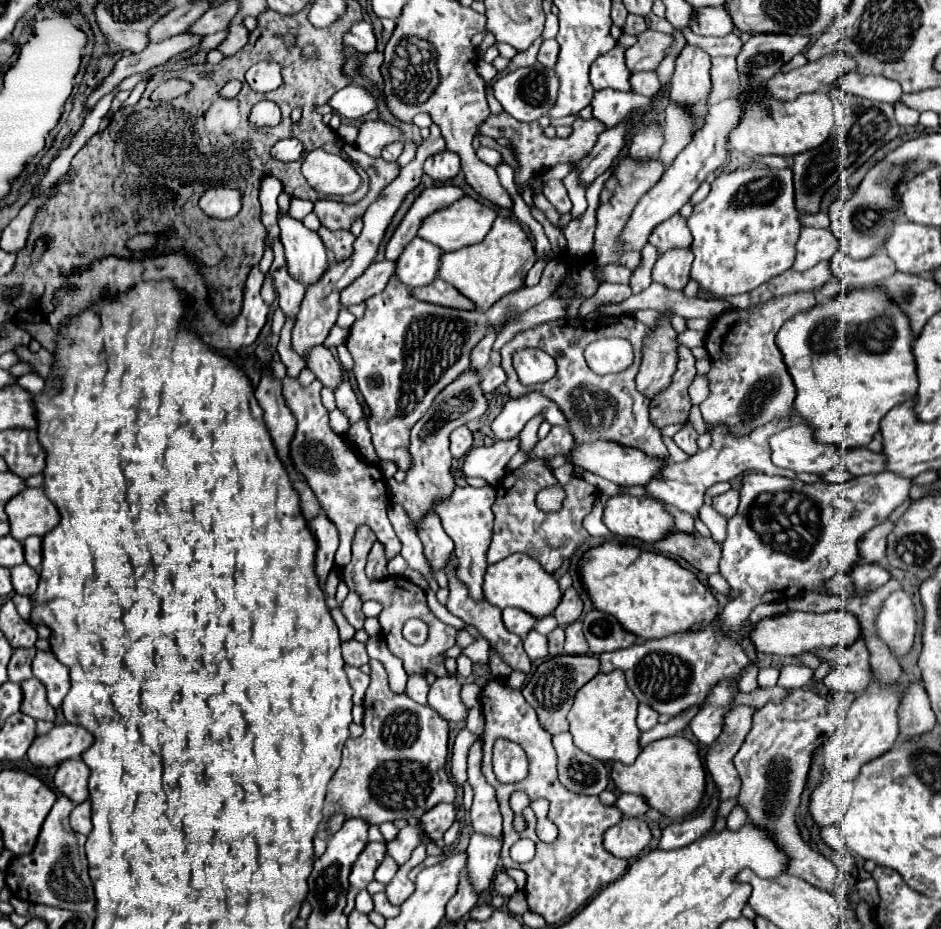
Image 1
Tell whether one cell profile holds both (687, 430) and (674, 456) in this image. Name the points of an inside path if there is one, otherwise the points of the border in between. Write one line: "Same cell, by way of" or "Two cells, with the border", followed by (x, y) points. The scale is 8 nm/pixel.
Two cells, with the border (672, 438), (672, 441), (681, 450), (684, 450), (687, 454), (692, 455)

